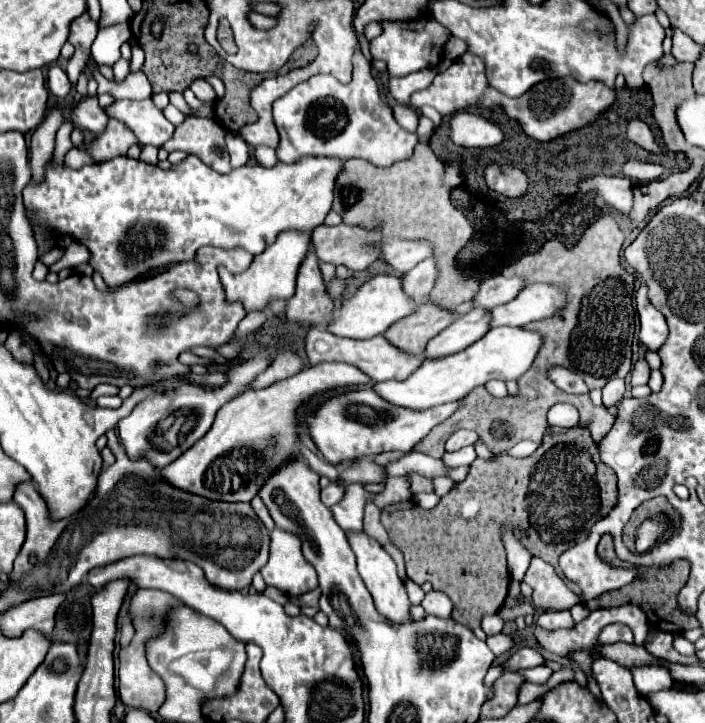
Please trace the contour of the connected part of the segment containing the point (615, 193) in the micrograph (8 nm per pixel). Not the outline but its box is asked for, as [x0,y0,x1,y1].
[578,176,634,214]

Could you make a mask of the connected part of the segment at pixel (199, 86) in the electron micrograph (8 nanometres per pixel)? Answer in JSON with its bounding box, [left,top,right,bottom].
[190,78,216,100]

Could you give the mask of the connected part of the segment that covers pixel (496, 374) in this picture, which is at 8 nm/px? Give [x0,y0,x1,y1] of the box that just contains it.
[374,328,540,410]

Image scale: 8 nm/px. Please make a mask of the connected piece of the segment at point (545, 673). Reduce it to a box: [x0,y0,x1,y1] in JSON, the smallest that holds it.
[520,666,552,682]

